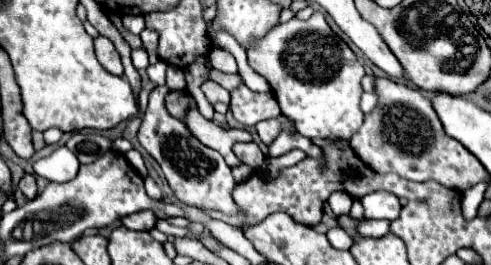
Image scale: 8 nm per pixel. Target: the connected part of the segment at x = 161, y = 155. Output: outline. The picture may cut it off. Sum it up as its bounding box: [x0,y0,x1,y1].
[138,85,236,215]

